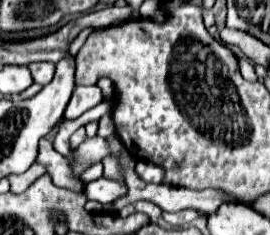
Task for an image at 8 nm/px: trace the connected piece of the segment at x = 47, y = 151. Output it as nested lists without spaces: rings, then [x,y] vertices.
[[[41,139],[39,143],[39,155],[37,155],[37,163],[41,163],[47,169],[47,175],[51,175],[53,183],[57,183],[59,187],[69,187],[73,191],[81,191],[81,181],[73,179],[69,175],[69,163],[67,159],[55,151],[53,143],[47,139]]]

